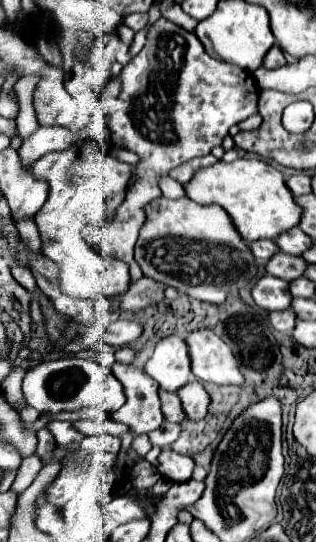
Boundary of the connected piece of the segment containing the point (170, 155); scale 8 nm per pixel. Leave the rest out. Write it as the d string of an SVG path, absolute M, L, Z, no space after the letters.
M158 19L156 23L150 25L144 49L128 65L124 65L120 75L110 77L110 81L104 85L104 105L106 105L104 115L112 131L112 145L134 151L140 157L140 161L134 165L134 179L126 187L124 201L114 209L112 215L108 215L102 227L94 229L88 235L88 241L102 255L128 263L132 275L130 285L136 279L142 279L142 271L134 261L134 243L138 237L138 229L144 223L144 205L162 195L158 187L160 179L168 175L174 167L194 157L208 155L214 147L222 145L232 125L238 125L240 121L258 115L258 93L260 91L256 81L244 69L212 59L200 47L200 41L196 39L194 33L184 31L182 27L174 25L168 19Z

